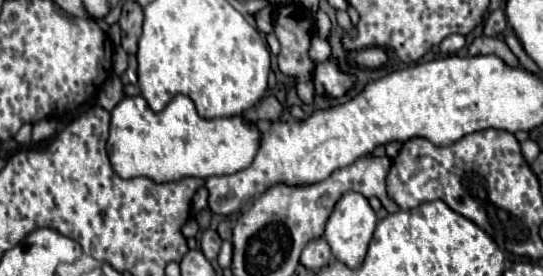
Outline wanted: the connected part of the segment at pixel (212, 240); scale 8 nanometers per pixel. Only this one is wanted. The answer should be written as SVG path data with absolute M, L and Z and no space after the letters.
M205 230L201 236L201 252L205 254L207 260L215 260L221 248L221 238L215 230Z

